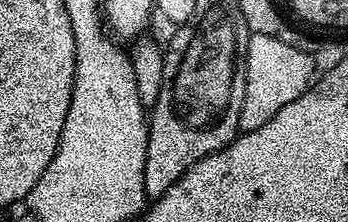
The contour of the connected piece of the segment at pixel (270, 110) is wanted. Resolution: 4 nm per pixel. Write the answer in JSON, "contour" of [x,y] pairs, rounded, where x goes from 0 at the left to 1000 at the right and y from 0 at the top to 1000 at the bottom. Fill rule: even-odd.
{"contour":[[[724,153],[713,167],[707,225],[707,423],[695,441],[695,514],[690,518],[690,595],[741,586],[741,568],[764,568],[810,477],[845,459],[899,374],[899,239],[871,234],[845,207],[822,207],[822,189],[799,189],[799,171],[776,171],[764,153]]]}

